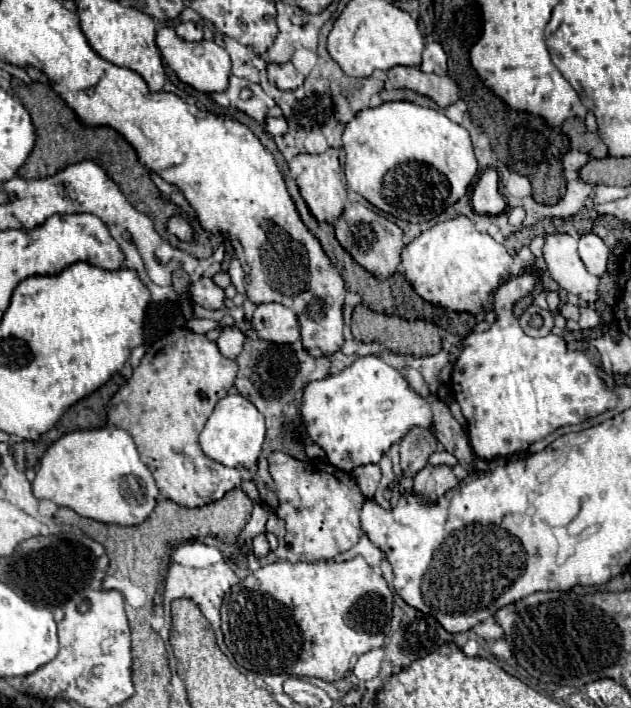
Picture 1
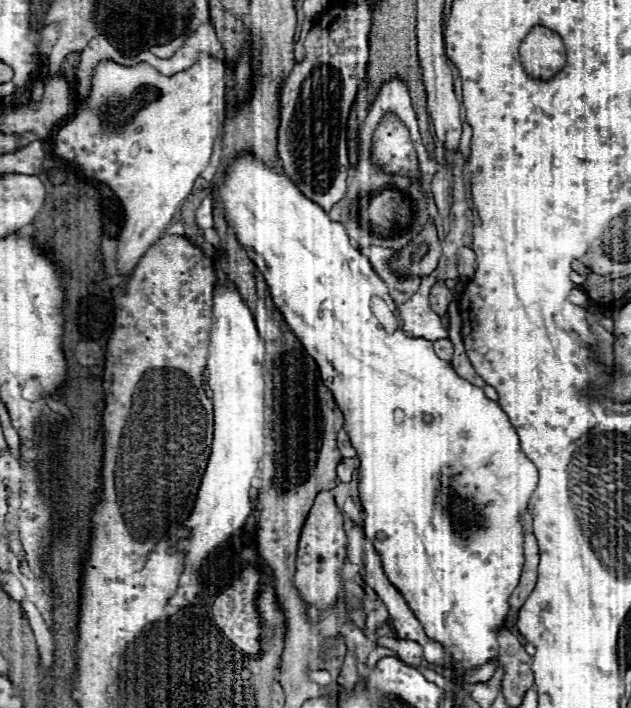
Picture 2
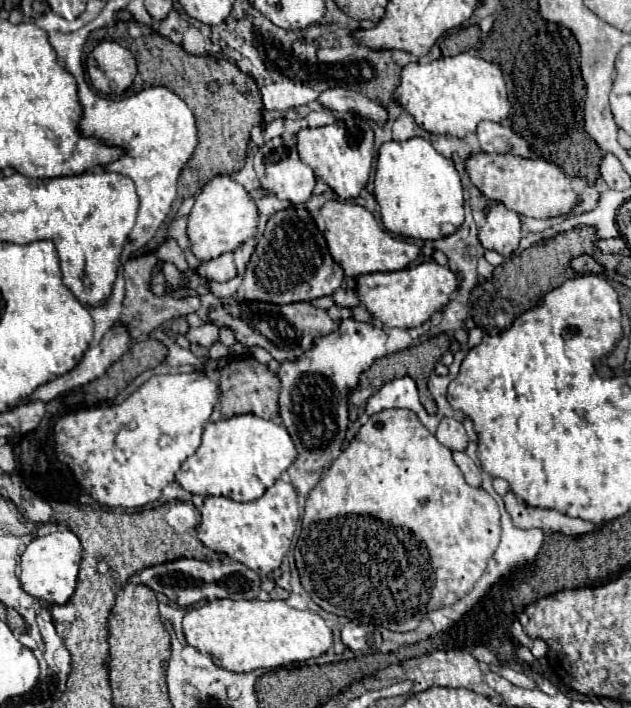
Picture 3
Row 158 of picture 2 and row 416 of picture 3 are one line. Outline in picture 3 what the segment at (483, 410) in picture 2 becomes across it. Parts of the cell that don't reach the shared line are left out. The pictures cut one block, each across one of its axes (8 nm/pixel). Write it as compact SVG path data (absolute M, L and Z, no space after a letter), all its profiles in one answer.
M240 414L206 424L200 448L186 458L176 480L192 494L226 496L236 502L252 502L258 500L296 458L296 446L282 424L254 414Z

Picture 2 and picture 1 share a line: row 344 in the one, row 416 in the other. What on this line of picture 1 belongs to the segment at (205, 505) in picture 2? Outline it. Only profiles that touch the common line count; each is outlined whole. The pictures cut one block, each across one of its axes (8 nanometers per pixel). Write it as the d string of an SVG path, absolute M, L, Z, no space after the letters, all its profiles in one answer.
M226 394L222 398L214 412L210 414L202 434L200 434L200 448L206 456L212 460L230 466L230 468L246 468L254 470L260 450L264 443L264 416L258 412L258 408L244 398L242 394Z

